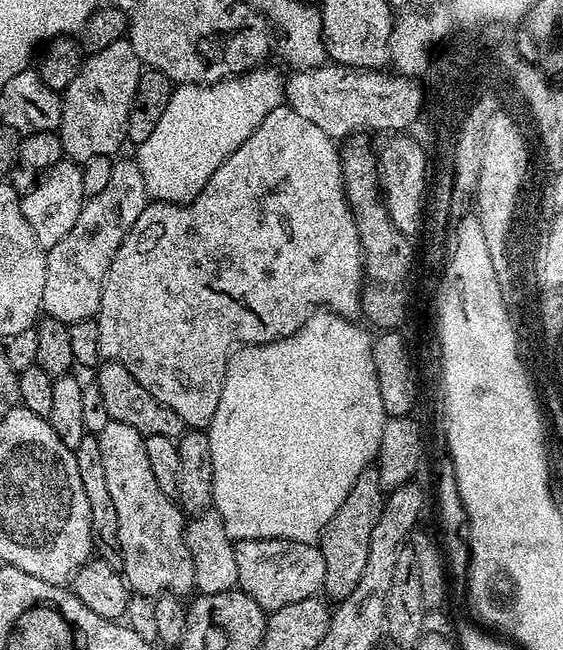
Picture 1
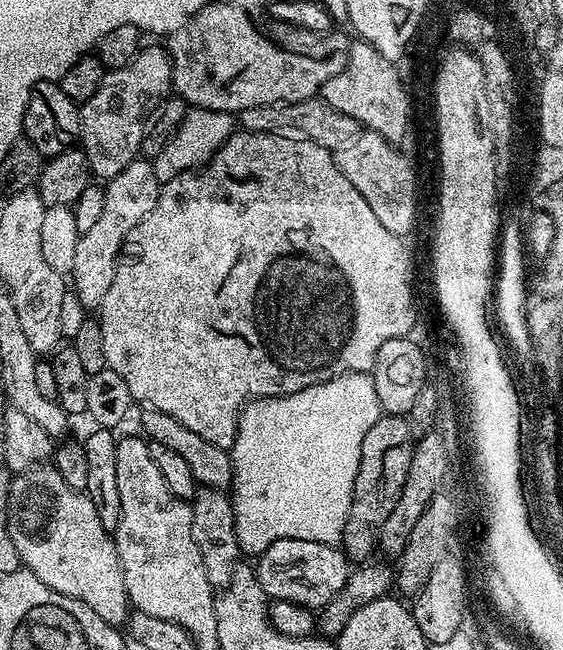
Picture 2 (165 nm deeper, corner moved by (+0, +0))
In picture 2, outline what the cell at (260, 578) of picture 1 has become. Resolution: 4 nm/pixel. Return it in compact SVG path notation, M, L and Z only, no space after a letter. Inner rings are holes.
M286 538L274 541L260 553L254 571L256 581L272 600L285 600L299 604L301 608L320 610L334 598L334 594L338 594L338 590L342 590L350 575L350 561L339 547Z

